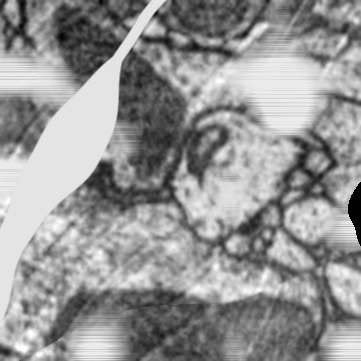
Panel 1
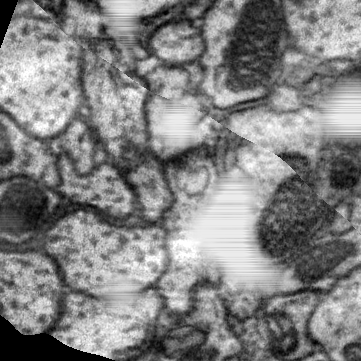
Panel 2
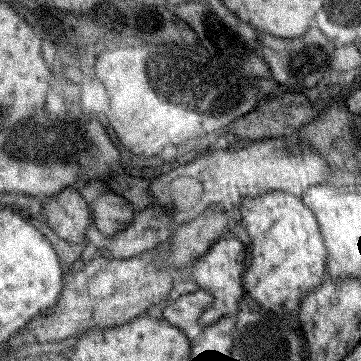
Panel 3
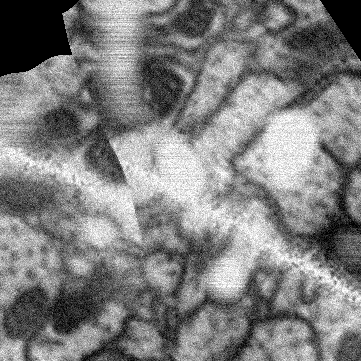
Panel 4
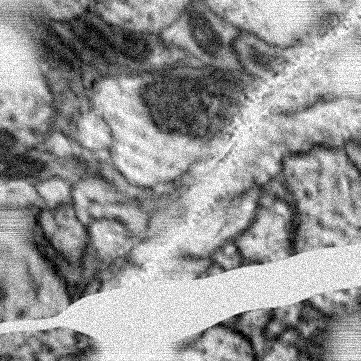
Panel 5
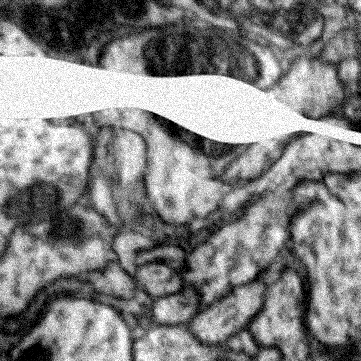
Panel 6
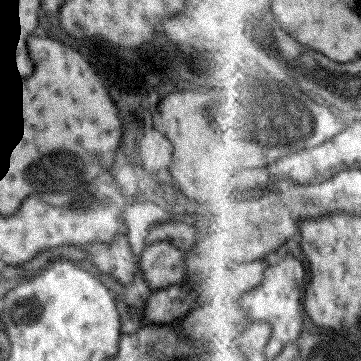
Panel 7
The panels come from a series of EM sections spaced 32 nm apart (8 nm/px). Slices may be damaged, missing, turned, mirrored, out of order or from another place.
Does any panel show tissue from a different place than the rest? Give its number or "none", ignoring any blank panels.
1

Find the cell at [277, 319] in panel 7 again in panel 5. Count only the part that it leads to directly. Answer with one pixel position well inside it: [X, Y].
[269, 242]

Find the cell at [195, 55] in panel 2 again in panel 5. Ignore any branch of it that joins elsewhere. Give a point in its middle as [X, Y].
[67, 234]

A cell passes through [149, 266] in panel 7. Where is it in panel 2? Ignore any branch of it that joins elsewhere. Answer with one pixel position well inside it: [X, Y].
[166, 84]

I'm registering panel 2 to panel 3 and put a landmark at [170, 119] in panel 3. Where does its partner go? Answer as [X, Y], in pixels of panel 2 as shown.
[266, 182]

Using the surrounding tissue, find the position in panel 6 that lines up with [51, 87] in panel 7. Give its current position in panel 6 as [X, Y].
[13, 129]

